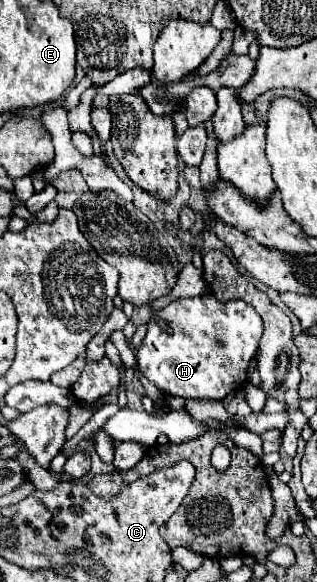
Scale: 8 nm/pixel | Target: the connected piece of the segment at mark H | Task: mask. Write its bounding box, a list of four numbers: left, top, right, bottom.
[138,295,262,401]

